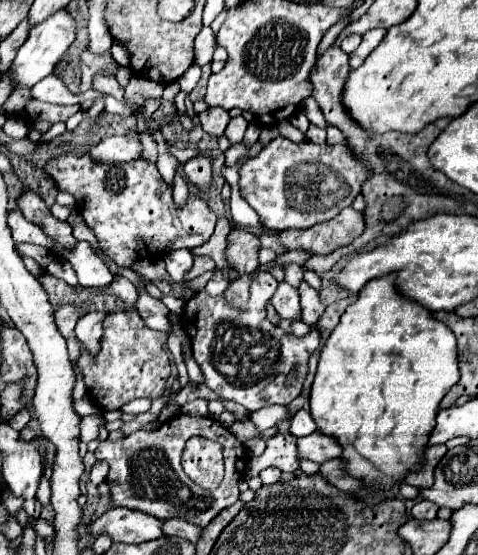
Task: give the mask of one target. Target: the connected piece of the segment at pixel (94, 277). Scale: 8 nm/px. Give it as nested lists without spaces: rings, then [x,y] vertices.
[[[78,241],[76,247],[64,249],[58,255],[72,263],[72,269],[76,271],[78,281],[80,281],[82,287],[104,287],[114,279],[110,269],[94,253],[94,249],[88,241]]]

